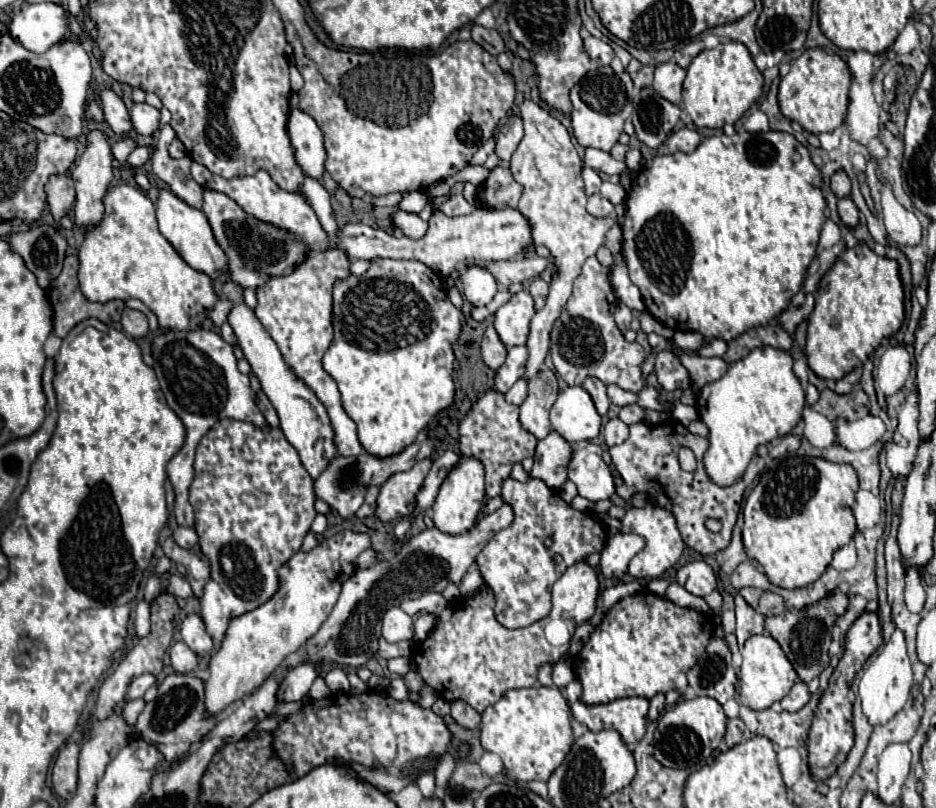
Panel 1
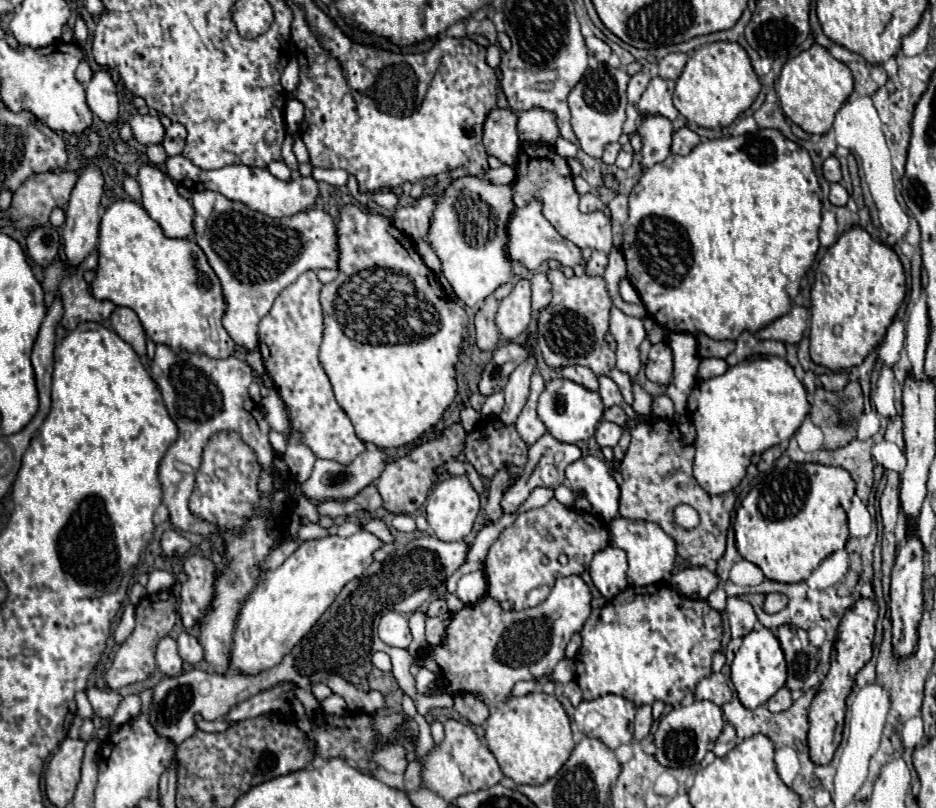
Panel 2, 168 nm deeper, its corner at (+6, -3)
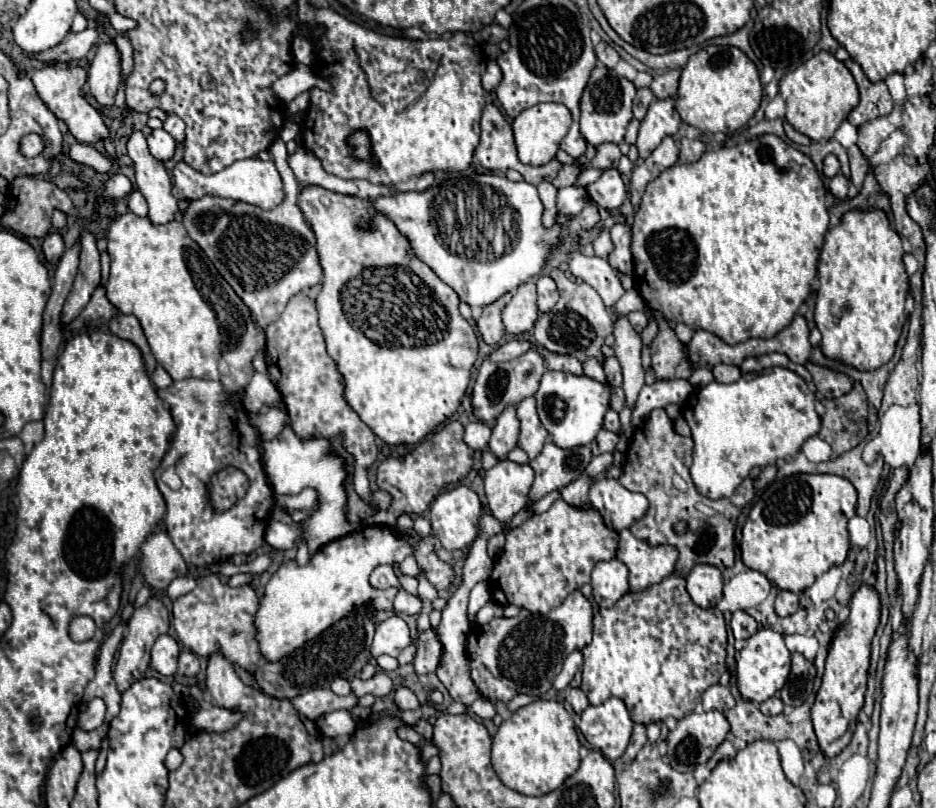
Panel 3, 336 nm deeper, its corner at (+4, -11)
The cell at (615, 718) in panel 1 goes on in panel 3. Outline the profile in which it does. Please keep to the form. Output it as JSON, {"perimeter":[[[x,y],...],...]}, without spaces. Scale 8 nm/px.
{"perimeter":[[[608,698],[604,704],[588,706],[582,712],[580,732],[608,760],[616,760],[630,742],[632,724],[624,702],[620,698]]]}

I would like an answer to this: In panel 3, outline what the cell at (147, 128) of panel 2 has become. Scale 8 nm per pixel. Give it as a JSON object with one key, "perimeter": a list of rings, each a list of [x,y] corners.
{"perimeter":[[[152,130],[152,134],[148,136],[148,148],[150,148],[150,154],[160,160],[160,162],[166,162],[170,158],[174,158],[174,152],[176,152],[176,140],[164,130]]]}

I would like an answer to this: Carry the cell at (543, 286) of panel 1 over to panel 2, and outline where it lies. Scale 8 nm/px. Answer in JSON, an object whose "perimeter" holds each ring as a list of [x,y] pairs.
{"perimeter":[[[534,274],[530,278],[530,286],[532,286],[532,310],[540,312],[552,300],[552,286],[550,286],[546,274]]]}

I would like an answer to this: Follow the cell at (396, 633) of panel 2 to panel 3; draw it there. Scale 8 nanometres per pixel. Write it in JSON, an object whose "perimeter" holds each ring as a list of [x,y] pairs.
{"perimeter":[[[394,614],[376,626],[376,634],[374,634],[374,642],[370,646],[370,654],[374,658],[378,658],[380,654],[398,656],[410,642],[412,642],[412,638],[410,638],[406,622]]]}

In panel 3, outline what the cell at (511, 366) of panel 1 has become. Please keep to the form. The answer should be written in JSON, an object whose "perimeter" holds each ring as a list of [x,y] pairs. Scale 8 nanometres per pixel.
{"perimeter":[[[534,346],[530,350],[526,350],[524,354],[520,354],[518,358],[508,360],[508,362],[492,362],[492,360],[486,358],[482,362],[482,366],[480,366],[480,372],[476,376],[474,390],[472,390],[472,410],[474,410],[474,416],[480,422],[484,422],[486,426],[492,428],[506,406],[514,406],[520,400],[524,400],[528,396],[534,396],[534,392],[538,390],[538,380],[540,380],[540,376],[544,372],[546,372],[544,360],[536,352]]]}

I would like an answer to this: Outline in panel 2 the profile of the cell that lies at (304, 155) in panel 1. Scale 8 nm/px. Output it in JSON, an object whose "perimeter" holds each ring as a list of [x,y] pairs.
{"perimeter":[[[296,98],[288,100],[288,104],[286,104],[286,112],[284,112],[284,120],[286,120],[288,134],[298,136],[300,124],[302,124],[302,120],[304,120],[304,106],[302,106]]]}

